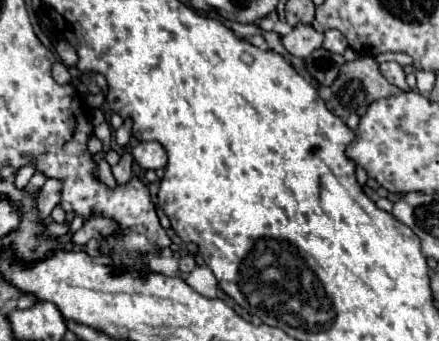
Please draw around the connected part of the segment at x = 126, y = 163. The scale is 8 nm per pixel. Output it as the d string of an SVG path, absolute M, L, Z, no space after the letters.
M124 150L120 162L116 166L112 166L112 174L120 186L128 184L128 180L132 178L132 154L130 154L130 150Z

